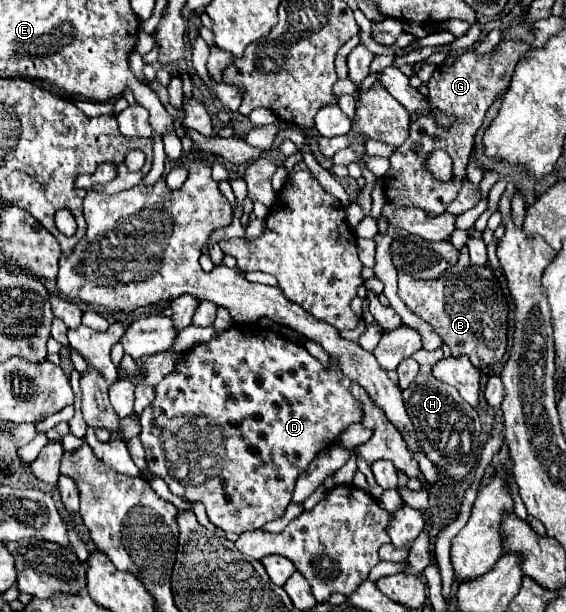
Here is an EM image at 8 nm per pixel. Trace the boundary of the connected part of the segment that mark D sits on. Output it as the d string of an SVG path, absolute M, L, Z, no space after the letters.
M256 323L252 325L236 325L230 327L218 335L214 335L208 343L198 343L194 347L190 347L188 351L184 351L178 361L176 367L170 375L166 375L160 385L156 385L156 397L154 401L142 411L140 415L140 441L144 445L146 451L146 465L150 469L150 473L162 477L170 491L178 497L188 499L190 503L204 503L206 505L206 513L210 517L210 521L224 529L224 531L232 531L232 533L244 533L250 529L260 529L266 521L280 517L288 503L290 503L290 491L294 489L294 483L298 479L298 475L302 475L302 471L306 471L306 467L310 465L310 461L322 453L326 447L332 445L332 441L336 441L336 437L350 425L360 421L362 417L362 407L360 403L350 395L348 387L350 387L350 379L346 379L334 361L330 361L332 371L322 367L318 359L314 359L300 343L290 343L288 339L284 339L282 335L260 327Z

